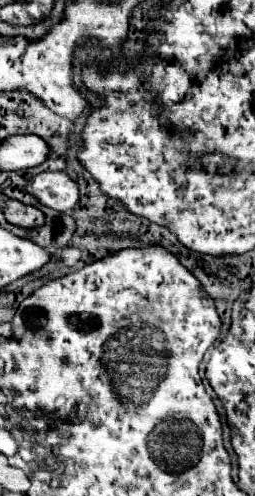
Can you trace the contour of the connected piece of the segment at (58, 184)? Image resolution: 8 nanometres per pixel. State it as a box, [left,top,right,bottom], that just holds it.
[27,173,79,213]

